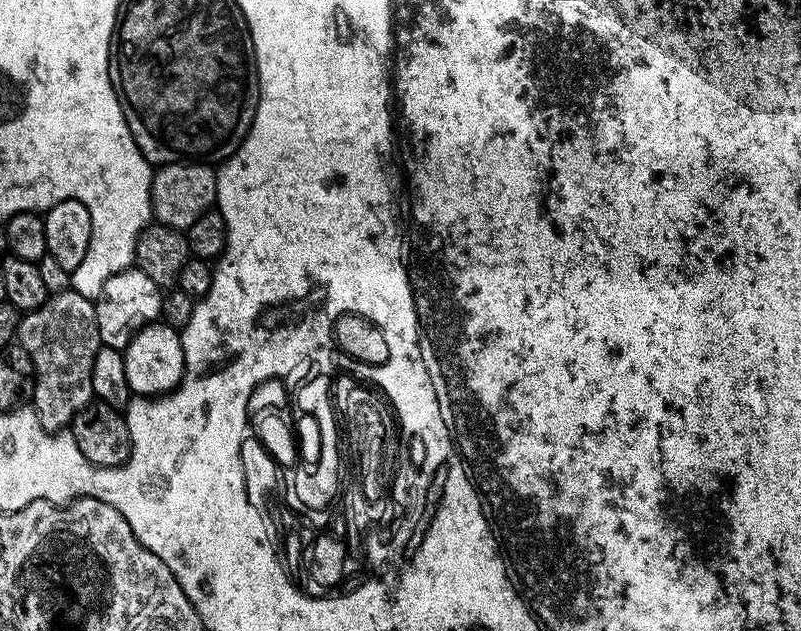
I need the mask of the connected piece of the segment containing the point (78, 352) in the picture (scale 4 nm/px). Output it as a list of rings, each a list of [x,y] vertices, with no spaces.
[[[75,290],[53,292],[45,304],[38,306],[38,310],[21,315],[16,340],[22,346],[22,350],[26,350],[26,354],[30,354],[30,362],[34,362],[36,385],[30,404],[36,409],[38,422],[42,422],[45,430],[53,434],[67,429],[77,414],[94,400],[92,394],[94,354],[98,354],[98,350],[102,346],[98,334],[95,303],[82,298],[82,294],[78,294]]]

